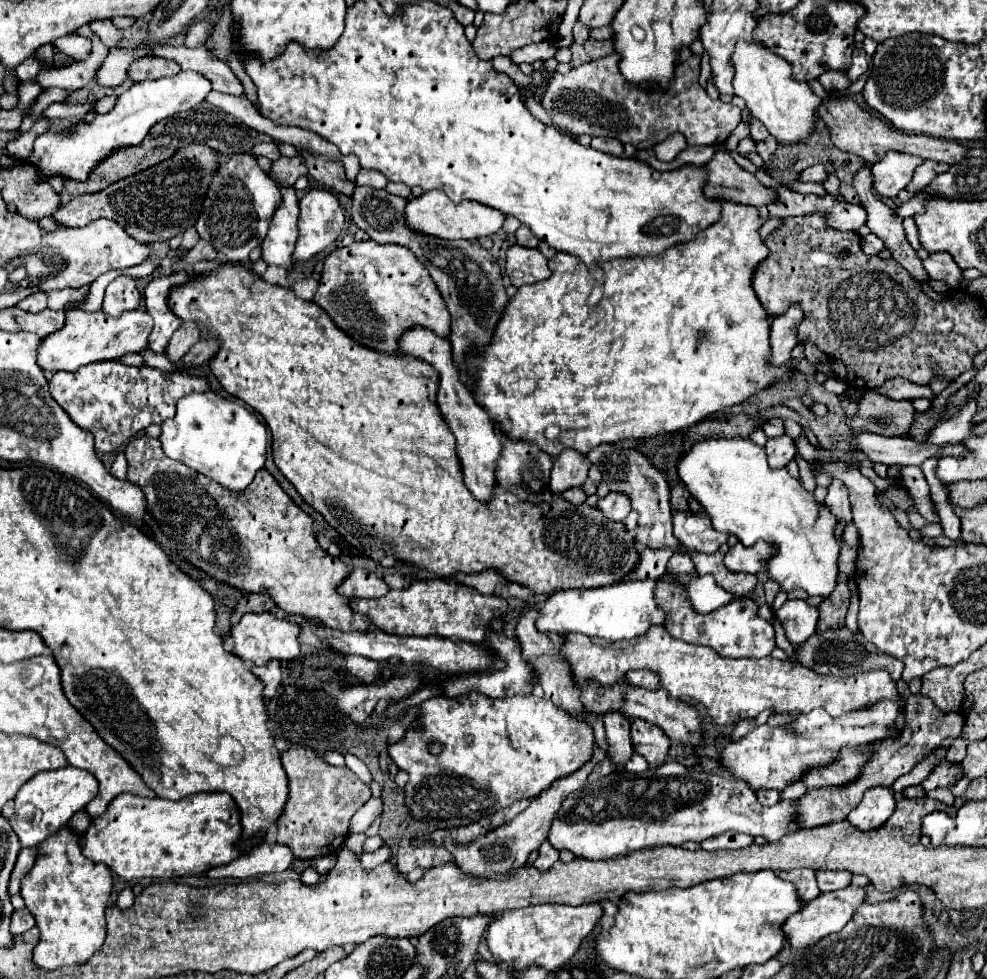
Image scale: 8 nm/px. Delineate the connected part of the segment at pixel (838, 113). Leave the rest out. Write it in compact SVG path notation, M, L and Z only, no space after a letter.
M841 96L841 98L827 98L821 102L821 108L817 108L817 116L825 122L831 142L843 150L843 152L851 152L857 154L859 158L867 160L869 164L881 160L885 156L885 152L895 150L895 152L907 152L907 154L915 154L921 156L923 160L935 160L935 162L945 162L945 164L957 164L961 160L965 160L965 152L967 148L957 144L957 142L947 142L947 140L939 140L933 136L925 136L925 134L905 134L905 132L897 132L893 126L885 124L883 120L879 120L877 116L865 112L863 108L859 108L855 104L853 98L849 96Z

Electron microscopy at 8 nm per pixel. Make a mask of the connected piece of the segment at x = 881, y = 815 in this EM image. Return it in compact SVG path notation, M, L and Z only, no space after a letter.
M875 786L869 788L859 802L859 806L853 808L851 814L847 814L847 822L851 822L855 828L861 830L875 830L881 828L889 816L895 810L895 798L891 788L885 786Z

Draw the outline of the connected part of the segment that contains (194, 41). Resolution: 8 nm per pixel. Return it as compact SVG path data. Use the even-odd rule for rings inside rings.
M207 20L207 22L199 22L199 24L193 24L191 28L187 28L185 44L187 44L189 48L201 46L201 44L205 44L205 40L209 38L209 34L211 34L211 20Z

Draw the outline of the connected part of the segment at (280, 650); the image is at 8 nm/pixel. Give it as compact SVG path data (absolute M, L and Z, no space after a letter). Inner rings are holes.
M263 612L263 614L245 614L241 618L239 624L235 624L231 628L231 636L235 642L235 656L239 656L241 660L247 660L255 666L263 666L269 660L293 660L299 656L299 632L301 626L295 622L289 622L287 618L277 618L271 612Z

